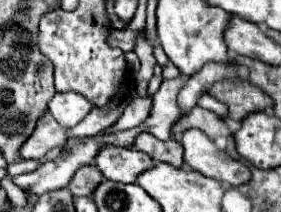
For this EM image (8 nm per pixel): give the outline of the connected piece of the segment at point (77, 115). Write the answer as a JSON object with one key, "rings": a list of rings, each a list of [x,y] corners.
{"rings":[[[56,92],[56,96],[48,104],[48,110],[52,112],[52,116],[66,128],[76,126],[80,120],[84,120],[84,116],[92,108],[94,106],[88,104],[88,100],[84,100],[84,96],[76,92]]]}

